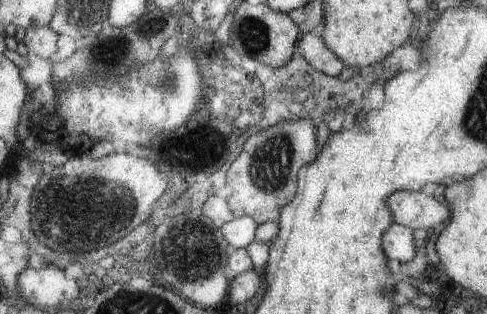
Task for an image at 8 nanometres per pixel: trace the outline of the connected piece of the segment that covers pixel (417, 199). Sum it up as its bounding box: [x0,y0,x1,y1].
[387,190,450,232]

